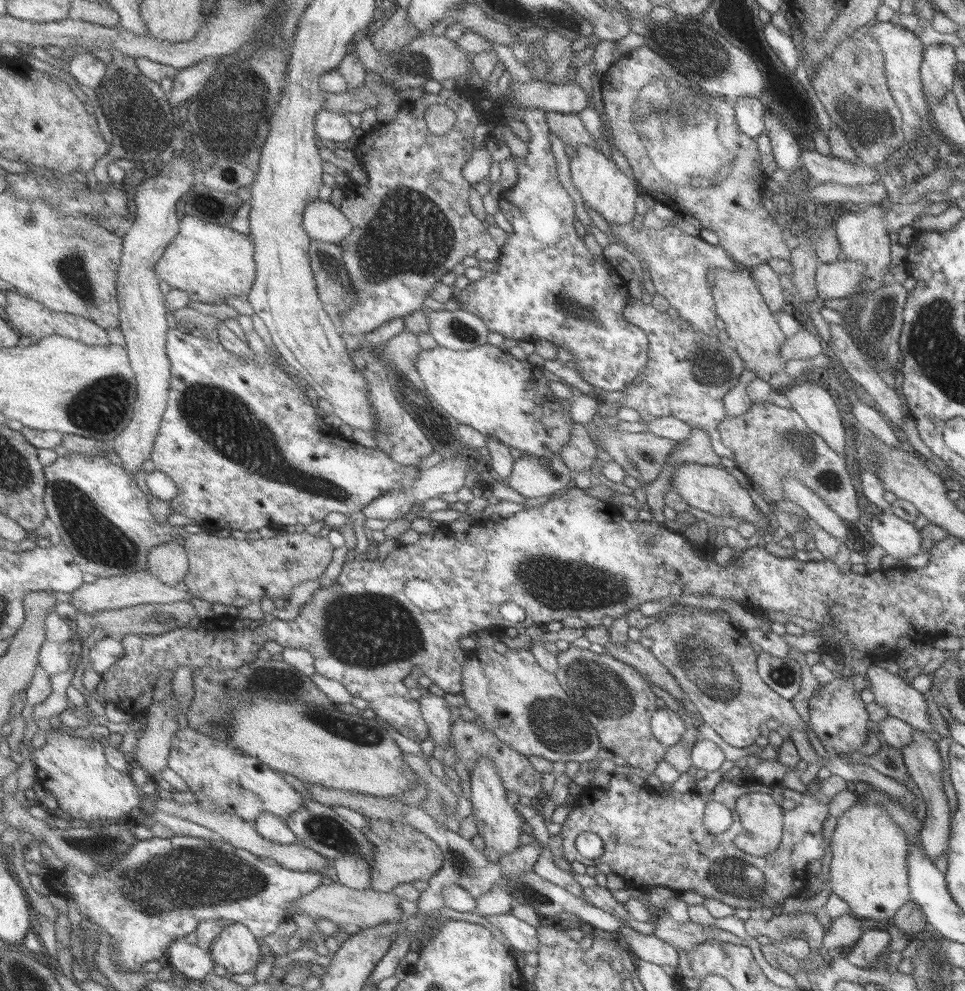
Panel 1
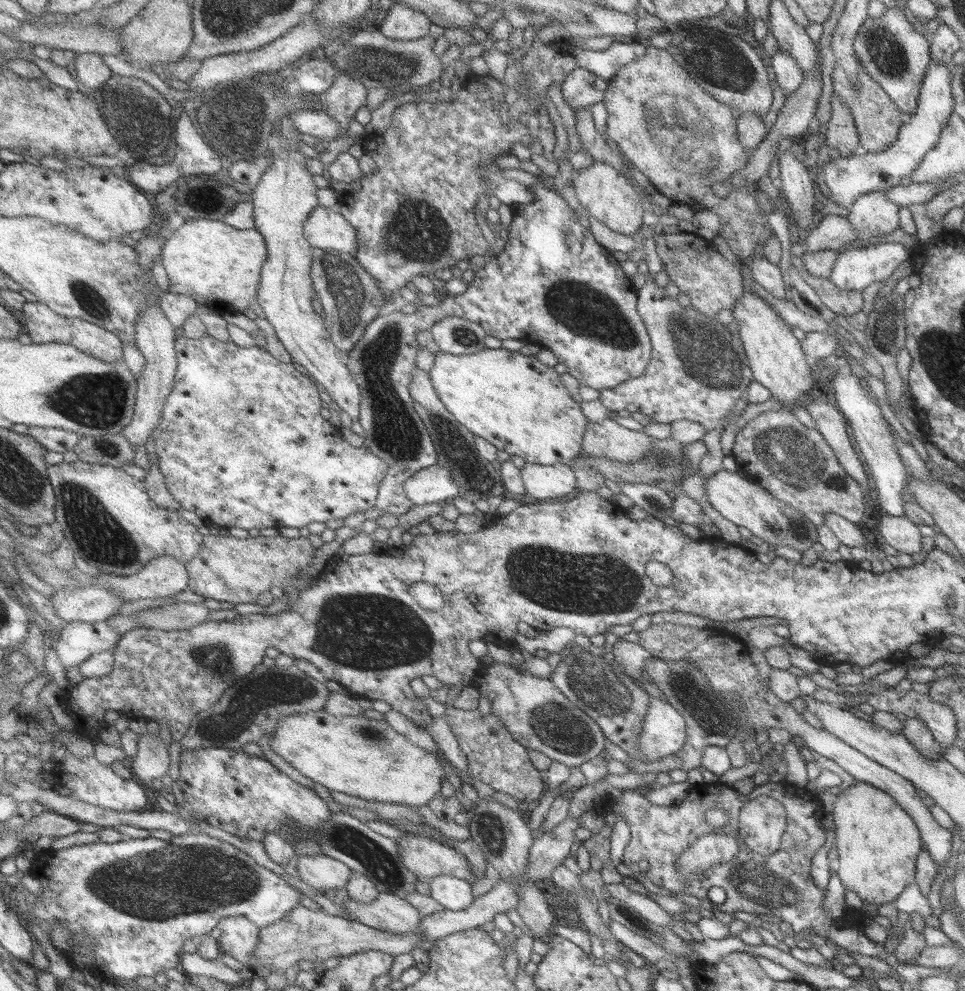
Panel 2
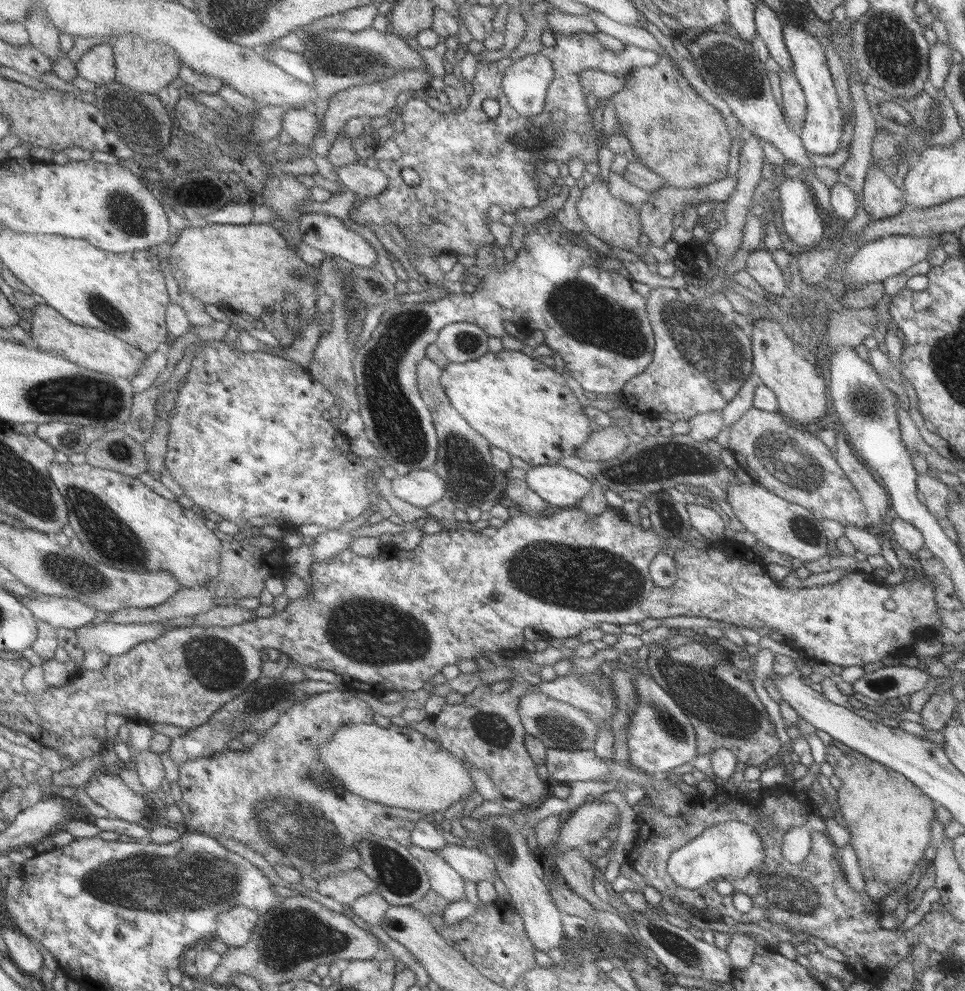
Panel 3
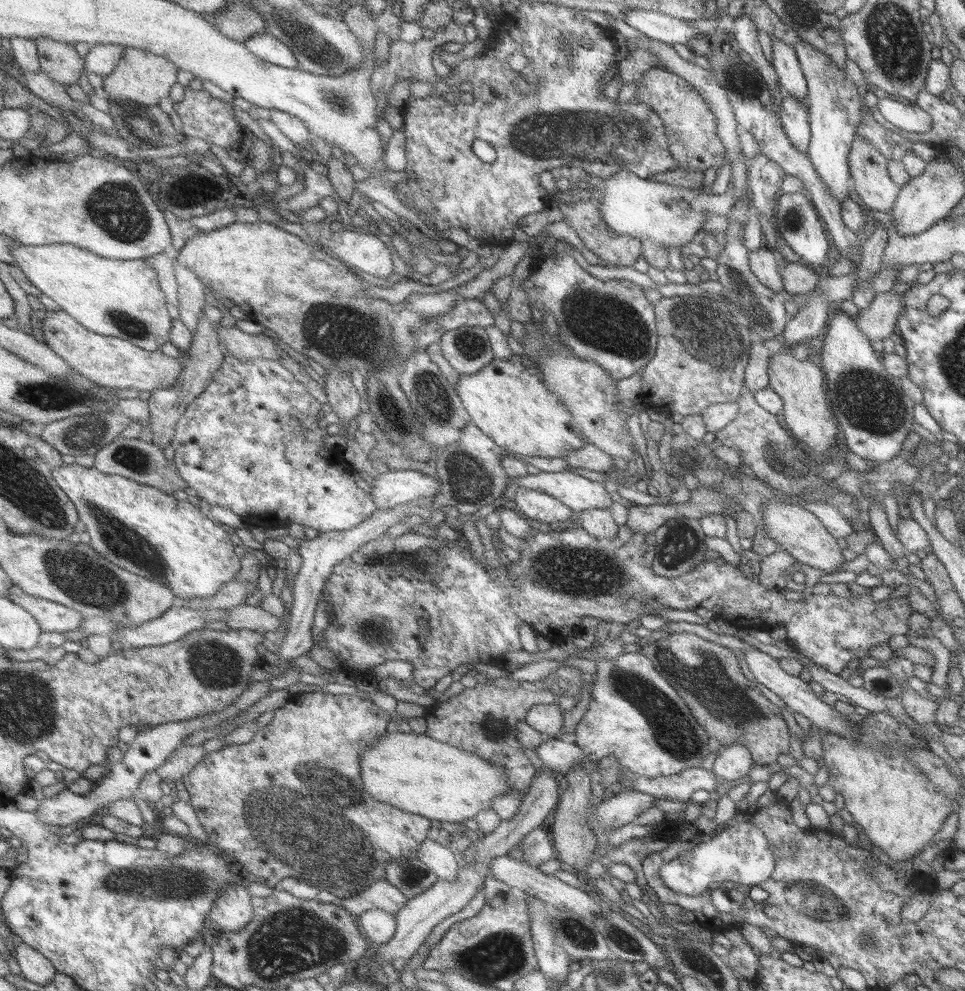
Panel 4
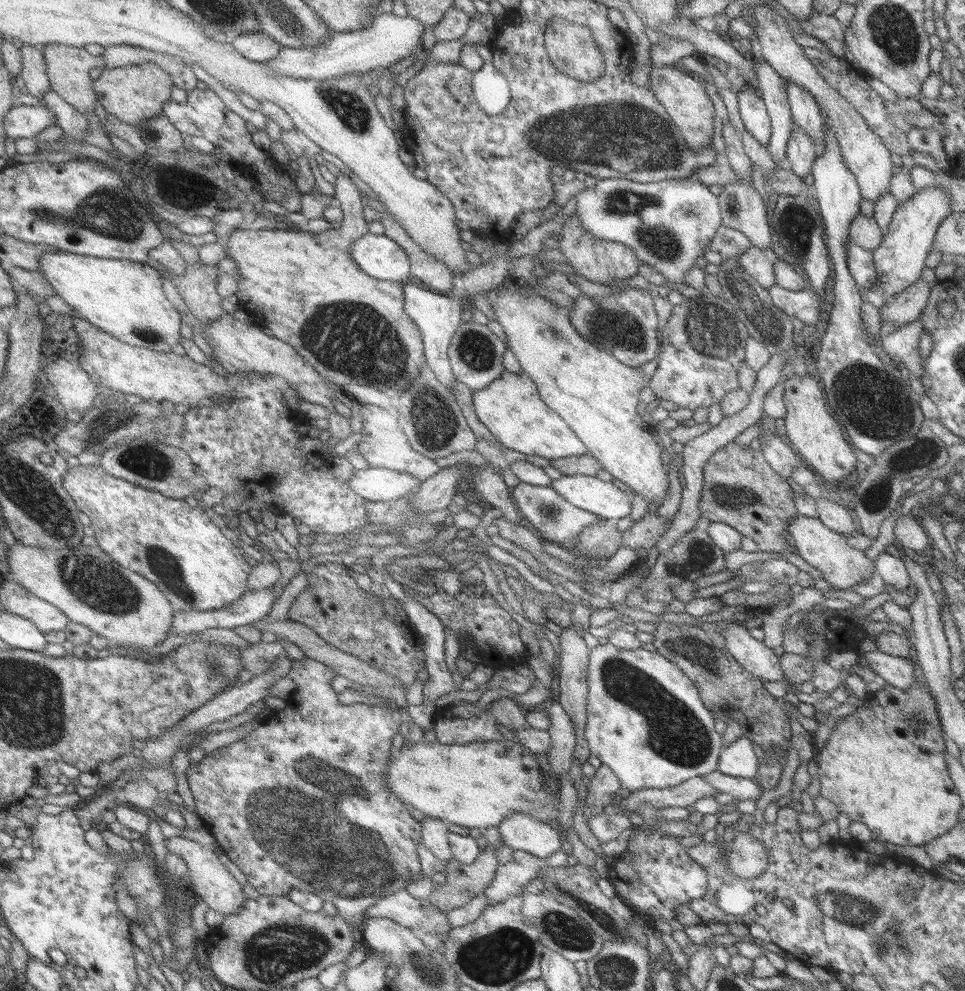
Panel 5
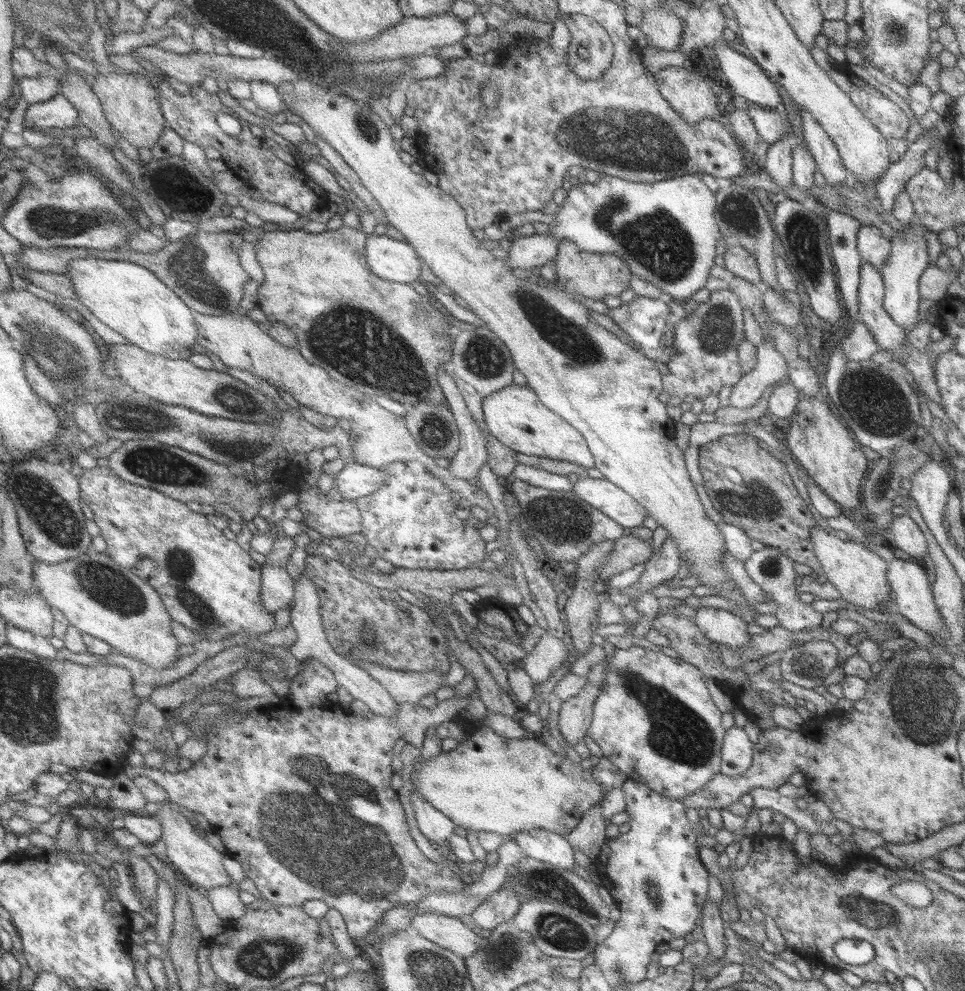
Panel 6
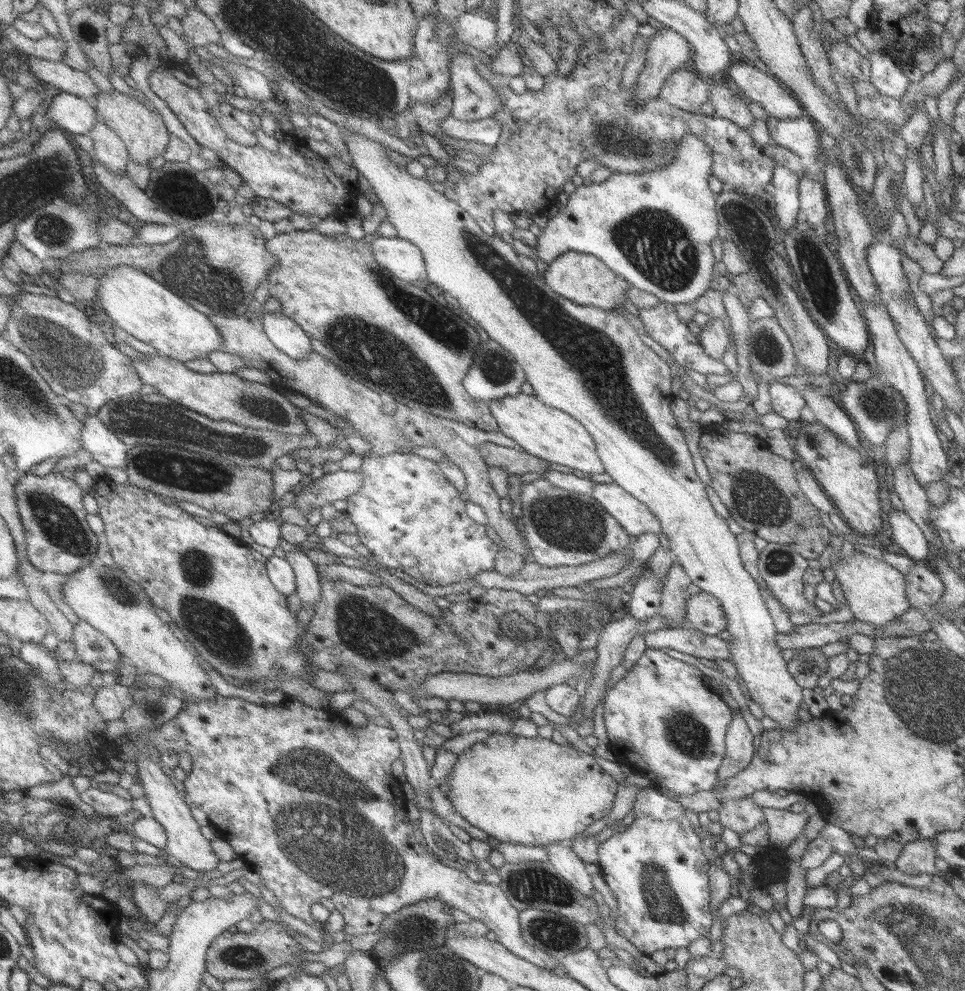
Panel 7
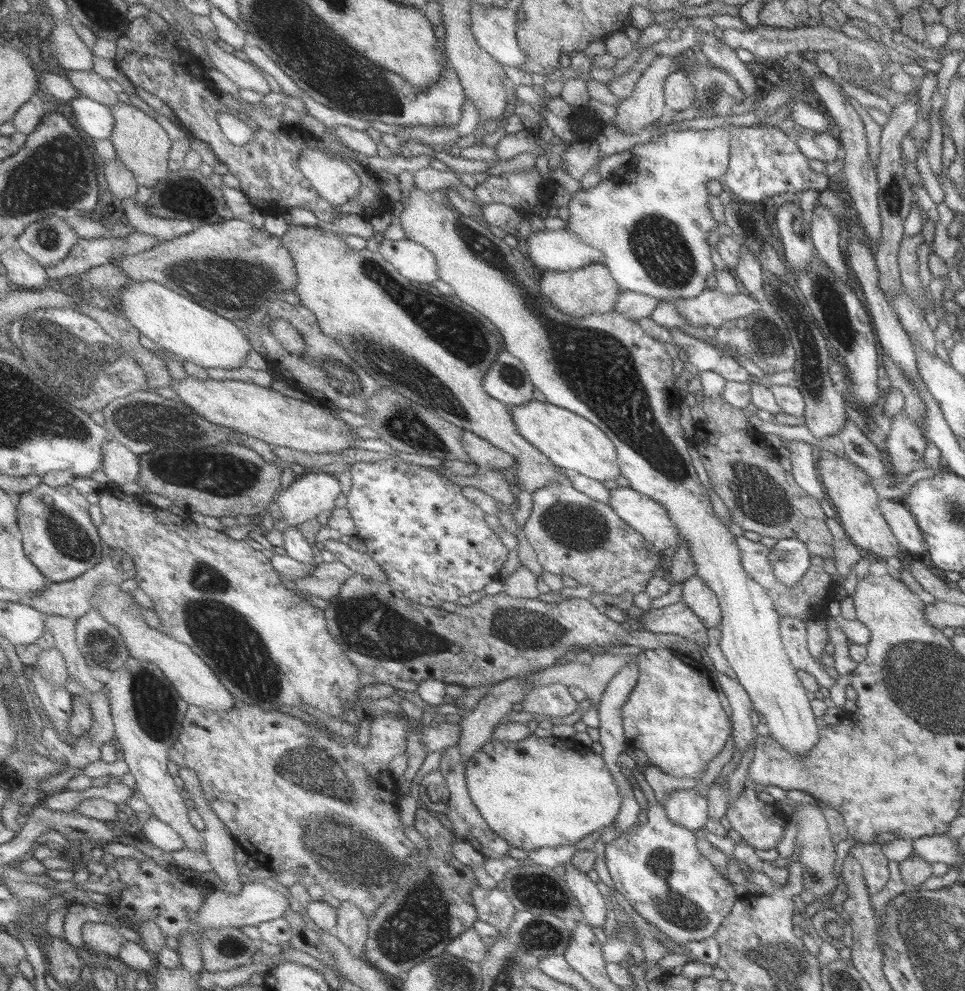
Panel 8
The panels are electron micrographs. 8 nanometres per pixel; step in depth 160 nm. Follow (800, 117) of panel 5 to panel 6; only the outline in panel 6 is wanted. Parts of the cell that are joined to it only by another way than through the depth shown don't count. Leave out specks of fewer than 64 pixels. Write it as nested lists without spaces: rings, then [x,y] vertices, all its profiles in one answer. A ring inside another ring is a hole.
[[[801,111],[801,138],[807,152],[813,158],[819,174],[829,186],[843,185],[845,168],[841,165],[837,150],[823,129],[810,114]]]

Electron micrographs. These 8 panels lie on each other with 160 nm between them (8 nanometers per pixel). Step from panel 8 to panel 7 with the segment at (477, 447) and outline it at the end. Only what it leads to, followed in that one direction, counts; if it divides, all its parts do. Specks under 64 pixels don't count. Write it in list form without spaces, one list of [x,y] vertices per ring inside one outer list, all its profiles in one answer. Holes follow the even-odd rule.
[[[489,441],[480,444],[480,451],[483,458],[490,467],[502,468],[509,474],[523,475],[527,472],[540,472],[547,467],[547,460],[533,454],[507,446],[499,446]]]

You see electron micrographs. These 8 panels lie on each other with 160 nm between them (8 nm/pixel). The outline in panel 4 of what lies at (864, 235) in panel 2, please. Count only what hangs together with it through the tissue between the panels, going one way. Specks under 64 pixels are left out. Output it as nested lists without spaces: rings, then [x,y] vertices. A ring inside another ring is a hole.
[[[853,138],[847,154],[851,188],[867,209],[888,212],[893,206],[898,186],[891,182],[886,159],[863,138]]]

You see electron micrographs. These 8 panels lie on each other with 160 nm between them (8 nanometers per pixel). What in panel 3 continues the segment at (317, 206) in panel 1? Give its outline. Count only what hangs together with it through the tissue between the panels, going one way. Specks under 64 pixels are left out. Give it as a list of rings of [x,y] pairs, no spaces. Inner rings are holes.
[[[307,213],[300,216],[298,223],[302,240],[324,254],[339,256],[361,268],[371,268],[379,258],[363,236],[333,215]]]

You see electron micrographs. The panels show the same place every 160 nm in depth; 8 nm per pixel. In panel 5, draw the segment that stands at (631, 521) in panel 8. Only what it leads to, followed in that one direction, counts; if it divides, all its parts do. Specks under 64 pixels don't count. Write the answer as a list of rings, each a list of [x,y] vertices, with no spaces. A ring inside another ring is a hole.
[[[579,474],[563,475],[559,480],[553,480],[551,488],[557,490],[567,502],[575,507],[579,507],[579,510],[591,512],[591,514],[598,516],[600,520],[617,522],[619,519],[625,518],[630,514],[632,496],[628,492],[621,492],[619,488],[613,486],[609,481],[602,482],[596,477]]]

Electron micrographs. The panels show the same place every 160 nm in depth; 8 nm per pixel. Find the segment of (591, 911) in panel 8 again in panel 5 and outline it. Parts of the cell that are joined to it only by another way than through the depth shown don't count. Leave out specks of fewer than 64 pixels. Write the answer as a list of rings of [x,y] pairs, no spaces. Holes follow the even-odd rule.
[[[522,812],[512,814],[498,827],[504,844],[513,851],[524,850],[537,858],[549,858],[563,846],[557,826],[543,823]]]

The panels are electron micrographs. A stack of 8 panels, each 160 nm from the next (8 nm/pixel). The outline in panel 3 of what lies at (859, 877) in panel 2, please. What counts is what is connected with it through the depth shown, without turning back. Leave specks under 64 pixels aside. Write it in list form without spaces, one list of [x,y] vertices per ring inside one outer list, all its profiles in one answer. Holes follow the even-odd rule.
[[[831,741],[830,745],[826,746],[824,762],[831,766],[833,769],[833,775],[839,779],[839,782],[841,782],[841,786],[836,790],[839,812],[841,812],[841,816],[845,819],[847,831],[850,834],[848,843],[853,847],[854,853],[857,855],[862,877],[873,875],[873,877],[878,878],[886,885],[894,882],[905,882],[908,876],[913,874],[913,868],[916,866],[918,860],[921,860],[921,857],[923,857],[923,850],[925,850],[925,847],[928,846],[928,842],[930,841],[930,836],[928,834],[930,834],[932,820],[935,819],[934,802],[930,798],[924,797],[923,793],[919,792],[919,789],[913,786],[911,782],[907,782],[903,776],[899,776],[899,774],[893,772],[893,770],[889,770],[889,768],[885,768],[885,766],[873,762],[863,755],[856,754],[849,748],[842,748],[841,744],[837,741]]]

